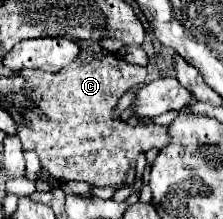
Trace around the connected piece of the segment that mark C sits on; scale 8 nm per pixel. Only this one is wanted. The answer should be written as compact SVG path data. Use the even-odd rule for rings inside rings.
M107 55L103 59L95 59L87 65L83 65L79 59L71 63L71 67L65 67L57 73L45 73L35 69L23 69L21 75L27 81L27 91L35 95L35 103L39 105L39 115L43 117L25 117L29 121L27 127L19 125L17 137L21 139L23 151L37 151L41 167L49 171L51 177L59 181L85 181L93 187L117 187L121 189L127 181L129 169L137 163L137 157L141 153L147 153L149 149L161 149L169 143L167 139L167 127L161 125L129 125L123 121L113 119L113 107L117 101L131 89L137 89L145 83L147 69L139 65L125 63L117 55Z

